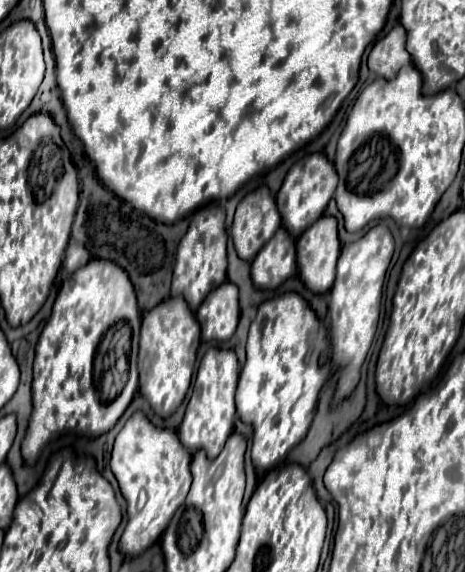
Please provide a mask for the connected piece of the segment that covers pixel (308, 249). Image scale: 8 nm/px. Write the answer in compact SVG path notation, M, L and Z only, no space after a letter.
M321 217L297 239L297 267L299 277L307 289L321 295L333 285L335 265L339 259L341 243L337 237L335 217Z

